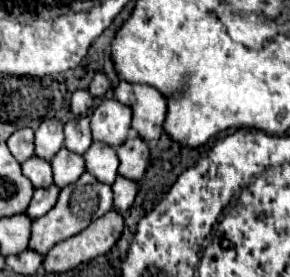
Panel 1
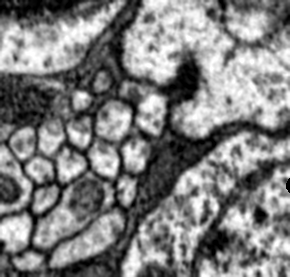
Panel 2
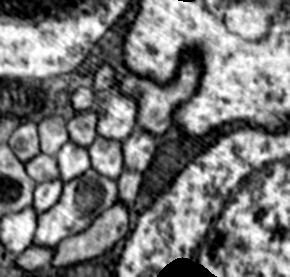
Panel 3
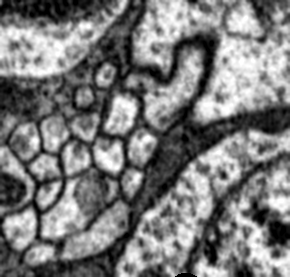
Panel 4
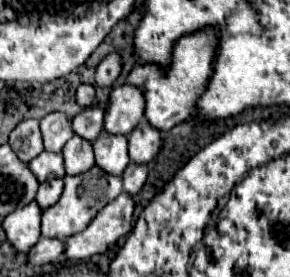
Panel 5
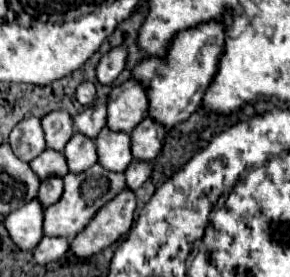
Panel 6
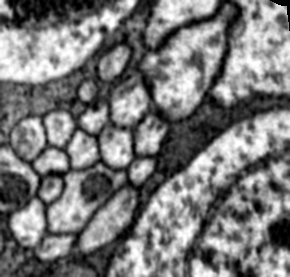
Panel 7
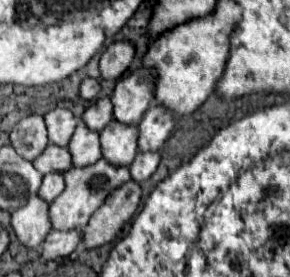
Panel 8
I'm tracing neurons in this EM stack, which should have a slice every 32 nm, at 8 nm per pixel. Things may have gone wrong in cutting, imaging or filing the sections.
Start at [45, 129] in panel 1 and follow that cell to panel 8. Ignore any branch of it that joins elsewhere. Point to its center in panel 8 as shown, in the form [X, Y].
[61, 123]

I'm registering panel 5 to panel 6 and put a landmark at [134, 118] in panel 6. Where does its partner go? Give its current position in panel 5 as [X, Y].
[134, 118]

